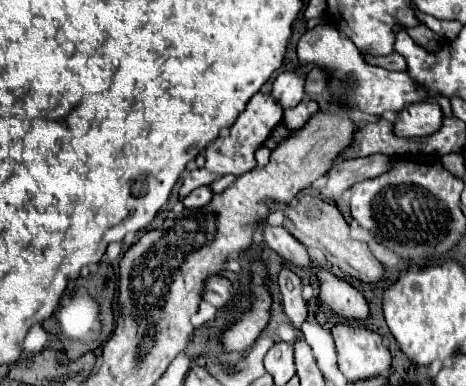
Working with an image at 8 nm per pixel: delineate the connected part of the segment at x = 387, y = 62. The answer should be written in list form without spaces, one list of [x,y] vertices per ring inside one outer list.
[[[391,52],[389,56],[367,56],[365,62],[373,64],[373,66],[381,66],[385,70],[397,70],[397,72],[407,70],[405,58],[401,54],[397,54],[397,52]]]

